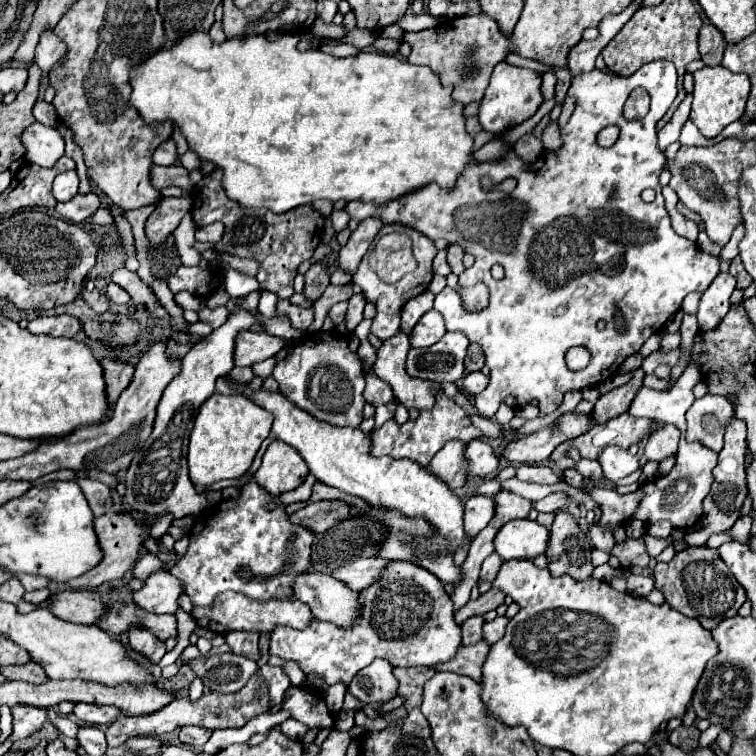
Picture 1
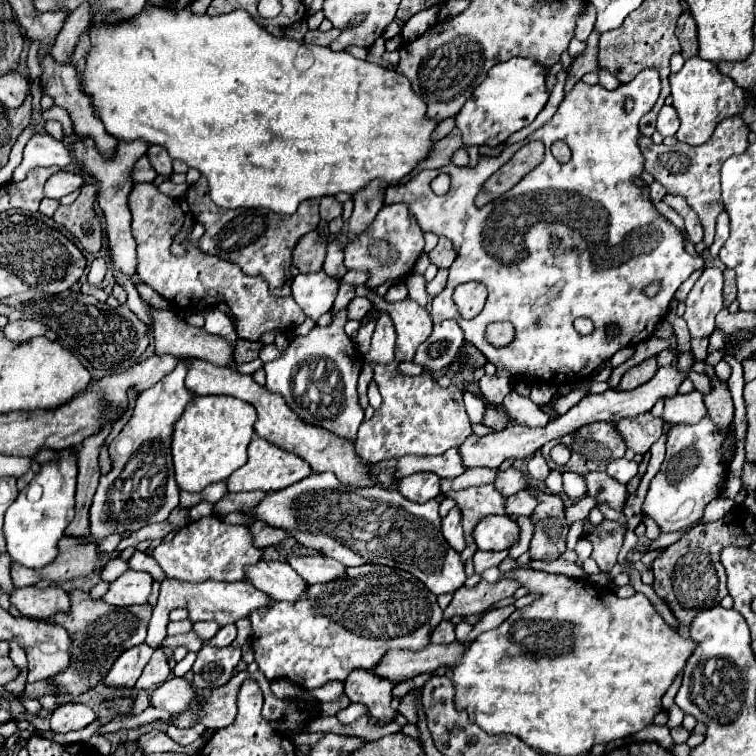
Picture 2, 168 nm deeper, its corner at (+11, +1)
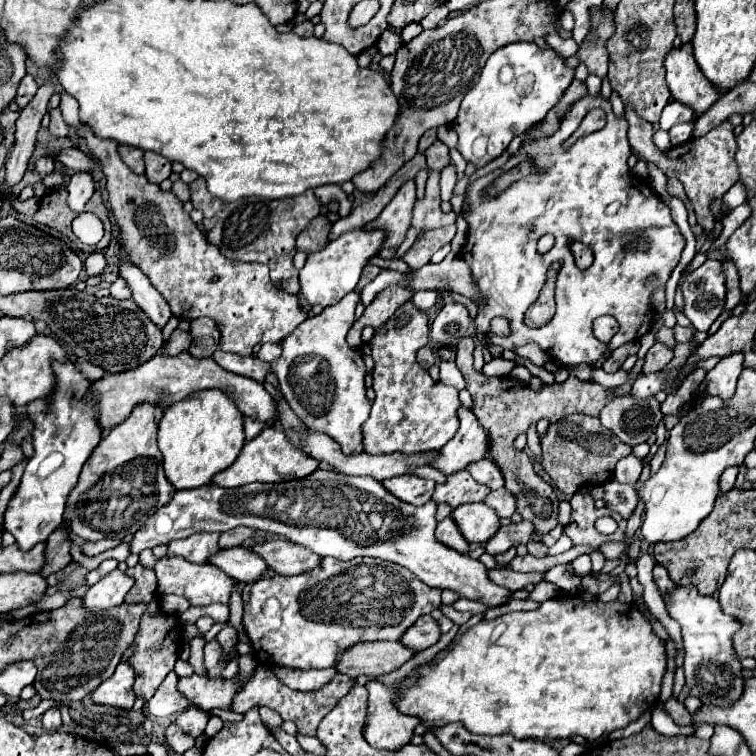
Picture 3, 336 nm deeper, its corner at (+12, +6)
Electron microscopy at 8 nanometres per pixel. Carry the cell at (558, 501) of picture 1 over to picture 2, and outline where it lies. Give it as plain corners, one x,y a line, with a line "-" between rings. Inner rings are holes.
525,489
525,491
519,491
511,497
507,497
507,503
505,503
505,511
507,515
531,515
533,509
537,507
537,497
531,489

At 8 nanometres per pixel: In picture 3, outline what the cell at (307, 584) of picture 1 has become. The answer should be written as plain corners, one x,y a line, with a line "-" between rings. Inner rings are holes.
238,546
238,548
224,548
222,552
216,552
210,560
212,566
218,566
222,572
232,576
232,580
238,582
256,582
266,572
266,562
256,556
250,548

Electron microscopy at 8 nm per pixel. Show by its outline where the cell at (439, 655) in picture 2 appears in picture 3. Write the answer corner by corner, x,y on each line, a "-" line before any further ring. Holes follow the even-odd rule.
400,642
354,644
348,652
340,652
340,660
336,660
334,670
352,678
360,674
380,676
400,668
412,656
414,652
404,648

